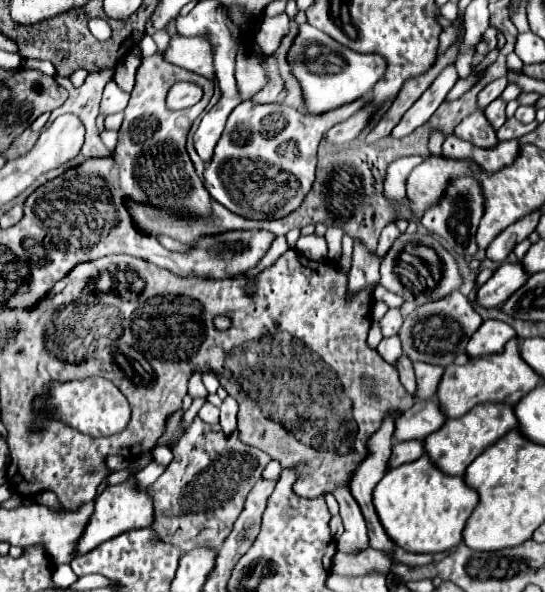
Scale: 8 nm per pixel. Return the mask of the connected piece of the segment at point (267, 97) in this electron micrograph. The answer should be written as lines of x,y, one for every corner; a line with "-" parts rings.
267,56
267,70
269,70
269,84
265,86
265,90
261,90
257,96
253,96
255,102
259,104
267,104
267,102
281,102
285,98
285,88
283,88
283,80
277,74
277,66
275,60
271,56

